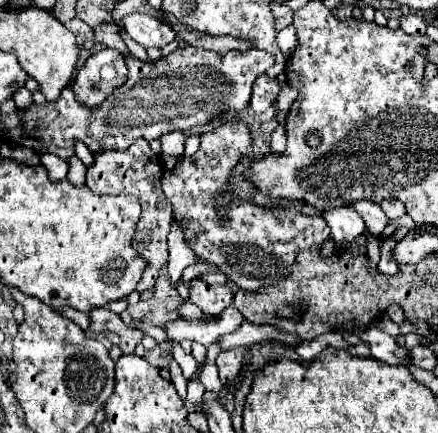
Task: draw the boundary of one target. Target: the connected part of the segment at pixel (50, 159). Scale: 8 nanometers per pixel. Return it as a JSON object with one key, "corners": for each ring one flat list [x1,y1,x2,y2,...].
{"corners":[[50,153,42,155,40,159,42,159,42,165,46,167,46,171,48,171,48,177,50,177,52,181,66,179,66,173,68,173,68,163,66,163,66,161,60,161,60,157,56,157,56,155,50,155]]}

